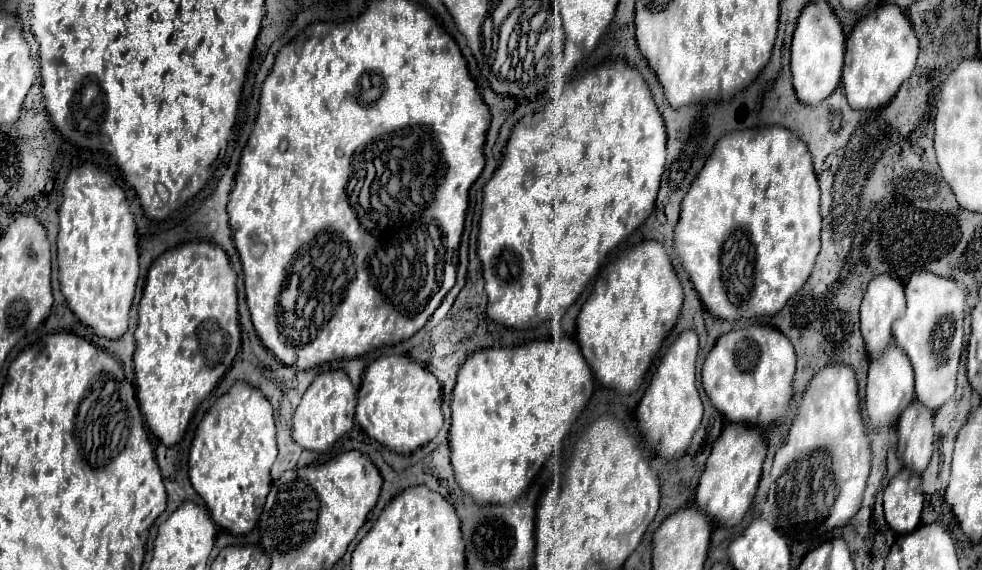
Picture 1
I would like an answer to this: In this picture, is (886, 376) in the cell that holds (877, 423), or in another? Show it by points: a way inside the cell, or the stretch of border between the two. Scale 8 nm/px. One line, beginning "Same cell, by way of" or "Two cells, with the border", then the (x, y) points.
Same cell, by way of (882, 400)

